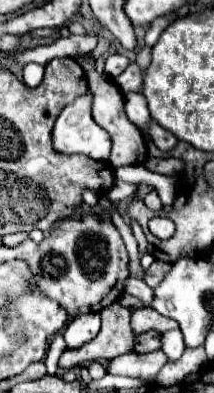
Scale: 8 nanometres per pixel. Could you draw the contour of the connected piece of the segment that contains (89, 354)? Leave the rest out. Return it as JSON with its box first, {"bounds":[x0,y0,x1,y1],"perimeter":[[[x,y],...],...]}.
{"bounds":[59,303,135,369],"perimeter":[[[113,303],[109,305],[109,309],[103,309],[99,315],[103,321],[99,335],[91,343],[75,351],[67,349],[59,359],[61,369],[73,369],[75,365],[85,365],[87,361],[103,361],[103,359],[111,361],[117,355],[133,351],[135,333],[129,327],[131,309]]]}

